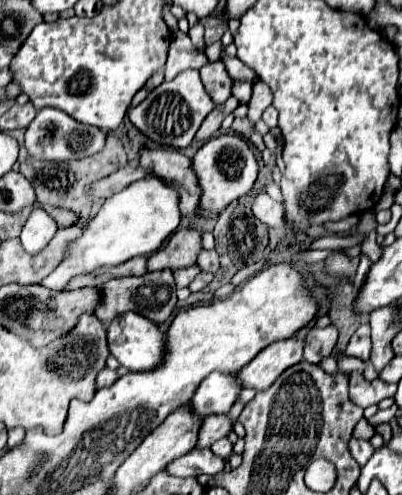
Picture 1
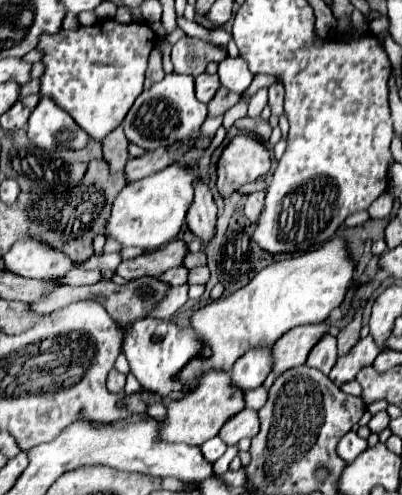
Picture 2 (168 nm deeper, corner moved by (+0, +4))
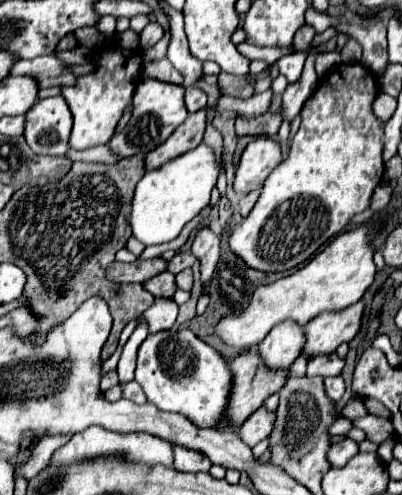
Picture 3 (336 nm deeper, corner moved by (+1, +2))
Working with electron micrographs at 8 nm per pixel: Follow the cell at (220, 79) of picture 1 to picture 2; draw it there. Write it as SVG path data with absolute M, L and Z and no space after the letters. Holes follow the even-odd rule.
M204 72L204 74L200 74L198 78L194 78L194 84L196 84L196 98L198 98L200 102L208 104L208 102L212 100L212 96L216 94L220 80L218 80L216 74L210 76L210 74Z

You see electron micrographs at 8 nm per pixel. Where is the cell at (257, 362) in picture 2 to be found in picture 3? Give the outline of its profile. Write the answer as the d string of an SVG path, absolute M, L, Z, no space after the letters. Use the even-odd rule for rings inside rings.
M291 322L277 324L277 328L273 328L273 332L269 332L259 344L261 360L265 360L269 368L289 368L301 354L303 344L305 332L301 326Z

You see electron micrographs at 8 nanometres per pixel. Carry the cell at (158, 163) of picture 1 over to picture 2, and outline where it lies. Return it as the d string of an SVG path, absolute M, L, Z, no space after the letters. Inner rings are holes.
M200 180L196 186L196 194L194 194L194 206L190 206L188 216L186 216L186 224L202 240L202 244L208 244L214 238L216 204L212 200L210 190Z

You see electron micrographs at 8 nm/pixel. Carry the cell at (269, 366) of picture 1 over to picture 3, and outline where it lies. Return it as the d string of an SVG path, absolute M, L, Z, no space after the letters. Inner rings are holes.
M357 302L351 308L345 308L341 312L323 312L317 318L313 318L305 326L305 348L303 348L303 354L307 354L309 360L311 360L317 354L335 352L341 342L349 342L357 334L359 324L361 324L361 314L363 314L363 302Z

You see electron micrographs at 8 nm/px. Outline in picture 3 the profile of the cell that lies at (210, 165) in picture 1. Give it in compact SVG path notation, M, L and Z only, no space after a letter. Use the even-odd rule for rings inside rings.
M255 138L247 144L243 150L235 178L233 178L233 190L247 194L251 190L259 190L265 182L265 178L271 174L273 168L281 164L281 148L277 140L273 138Z

